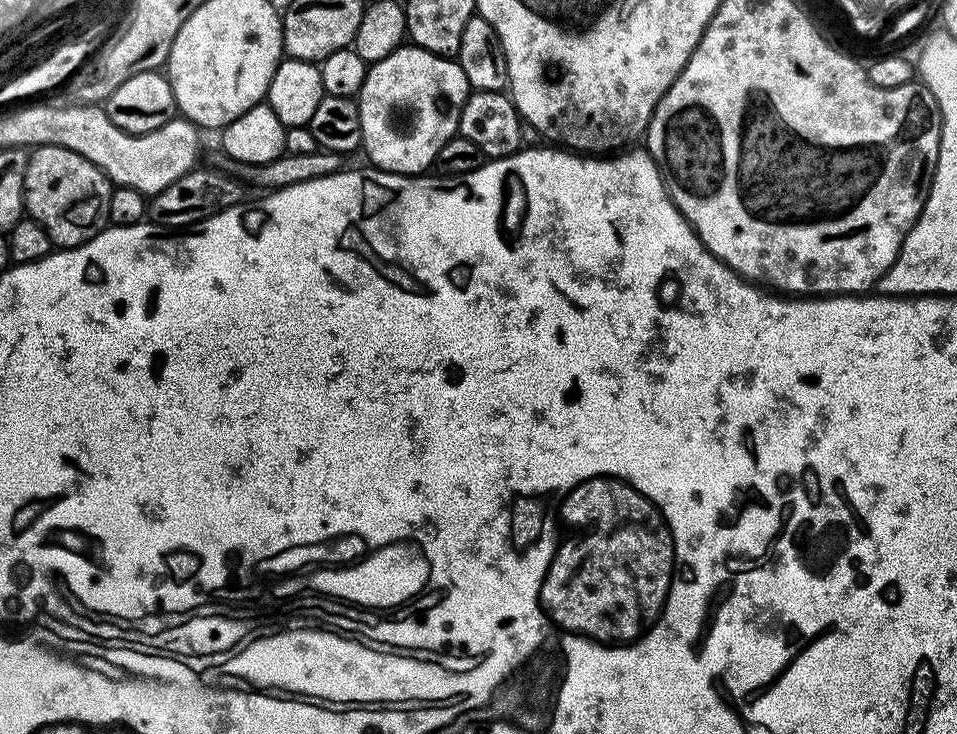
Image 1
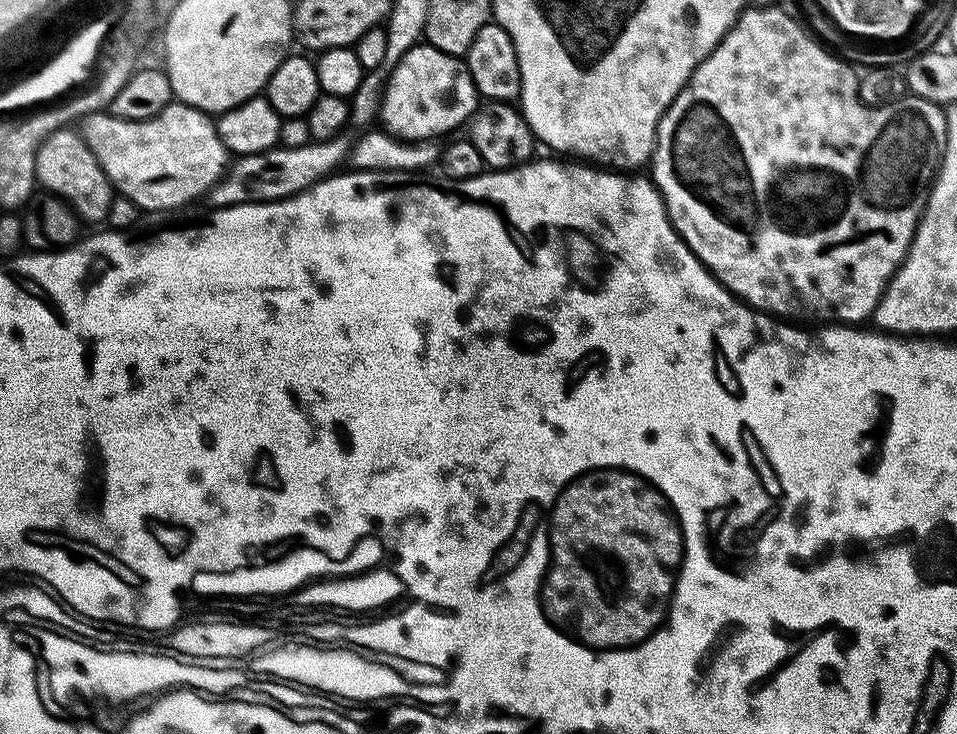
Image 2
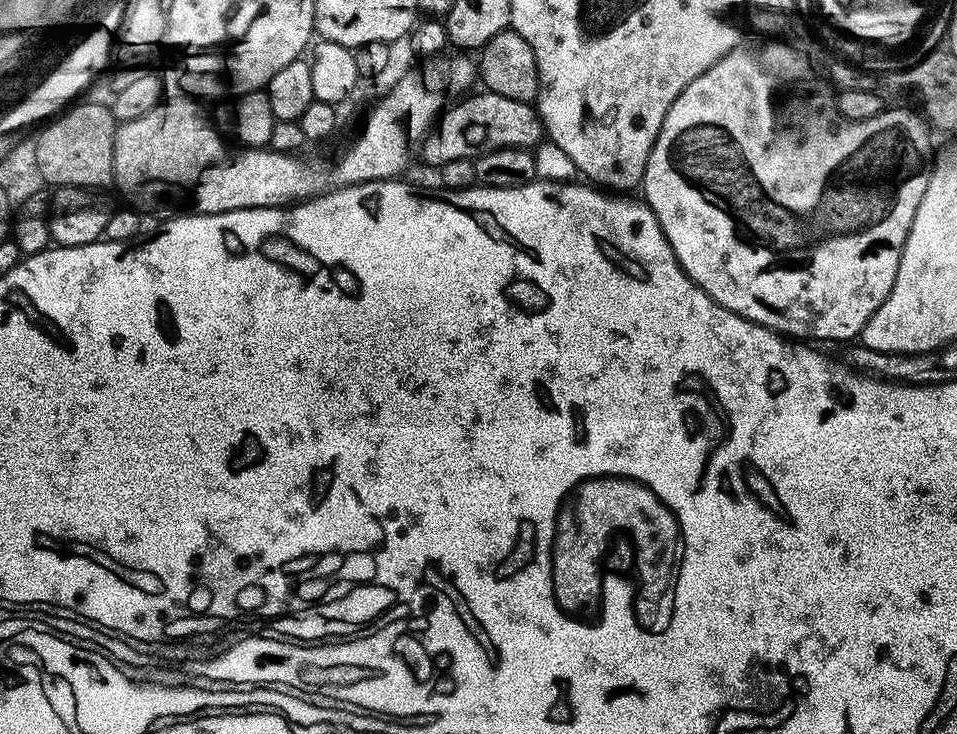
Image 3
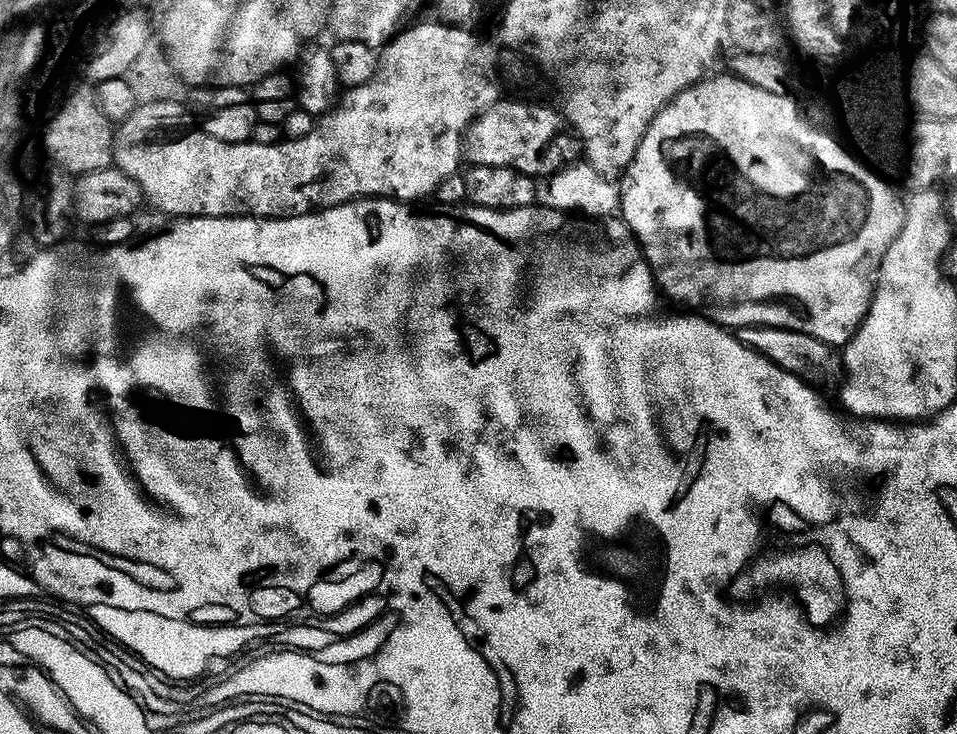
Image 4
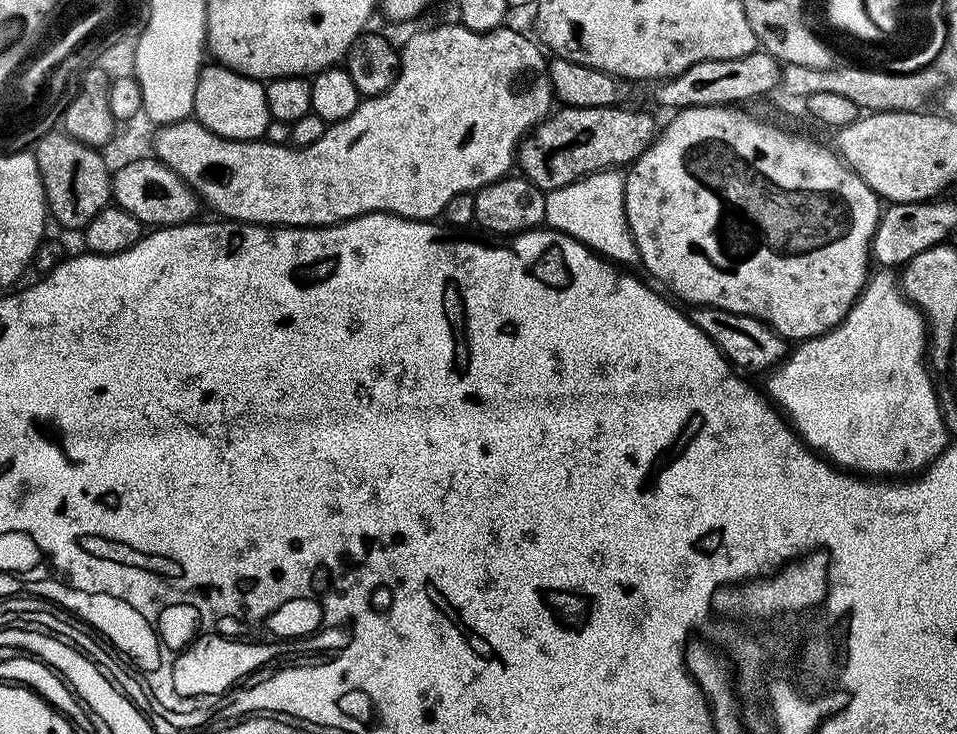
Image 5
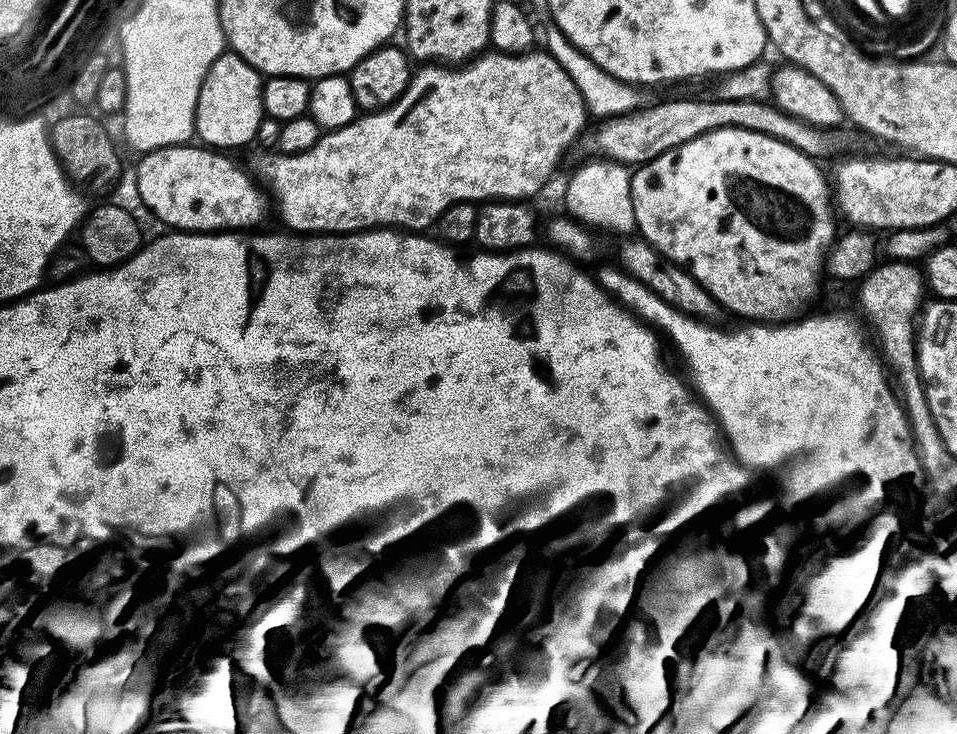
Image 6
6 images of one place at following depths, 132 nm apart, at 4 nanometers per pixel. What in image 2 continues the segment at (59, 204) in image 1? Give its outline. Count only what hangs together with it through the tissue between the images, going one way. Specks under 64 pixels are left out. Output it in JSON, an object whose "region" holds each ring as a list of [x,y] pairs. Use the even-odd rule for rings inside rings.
{"region":[[[71,127],[59,128],[42,146],[36,155],[36,178],[45,193],[59,196],[76,212],[81,221],[92,224],[107,221],[114,189],[108,175],[102,170],[98,158],[90,150],[83,135]]]}

